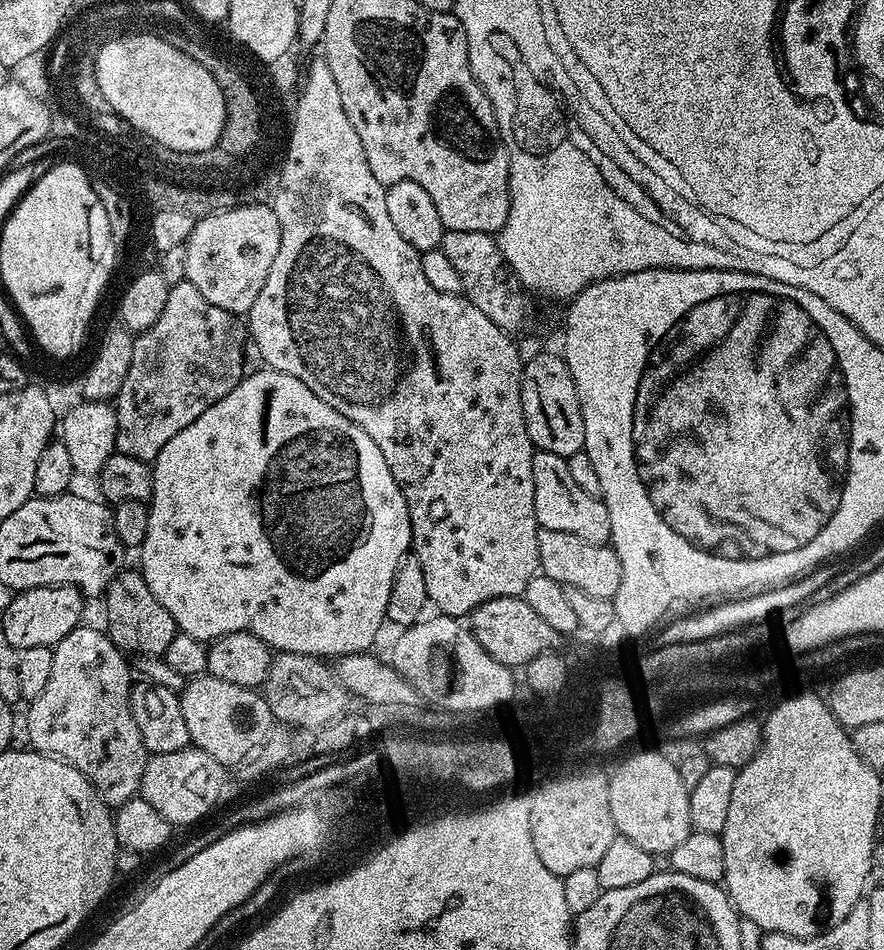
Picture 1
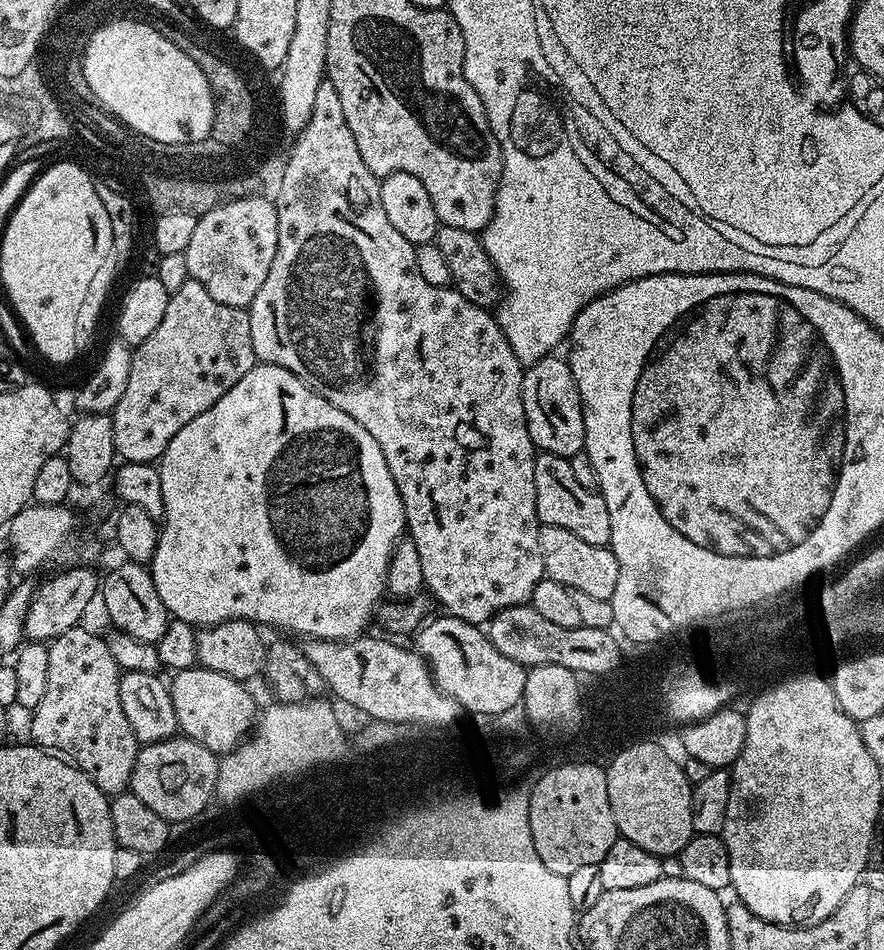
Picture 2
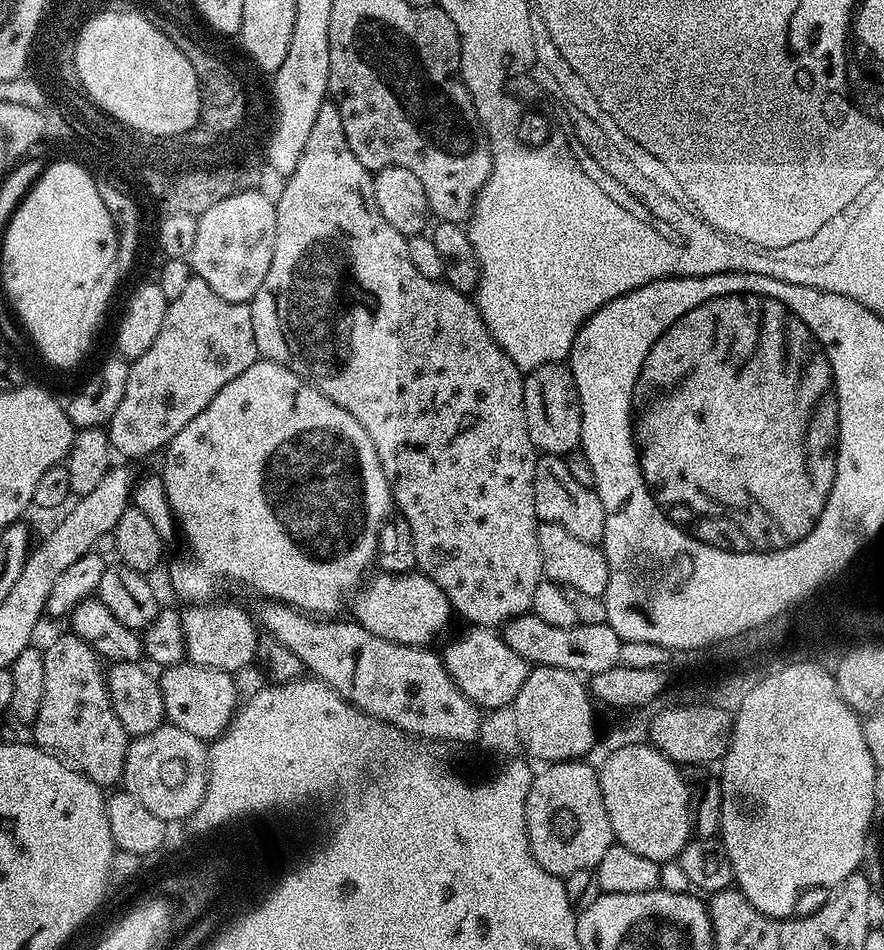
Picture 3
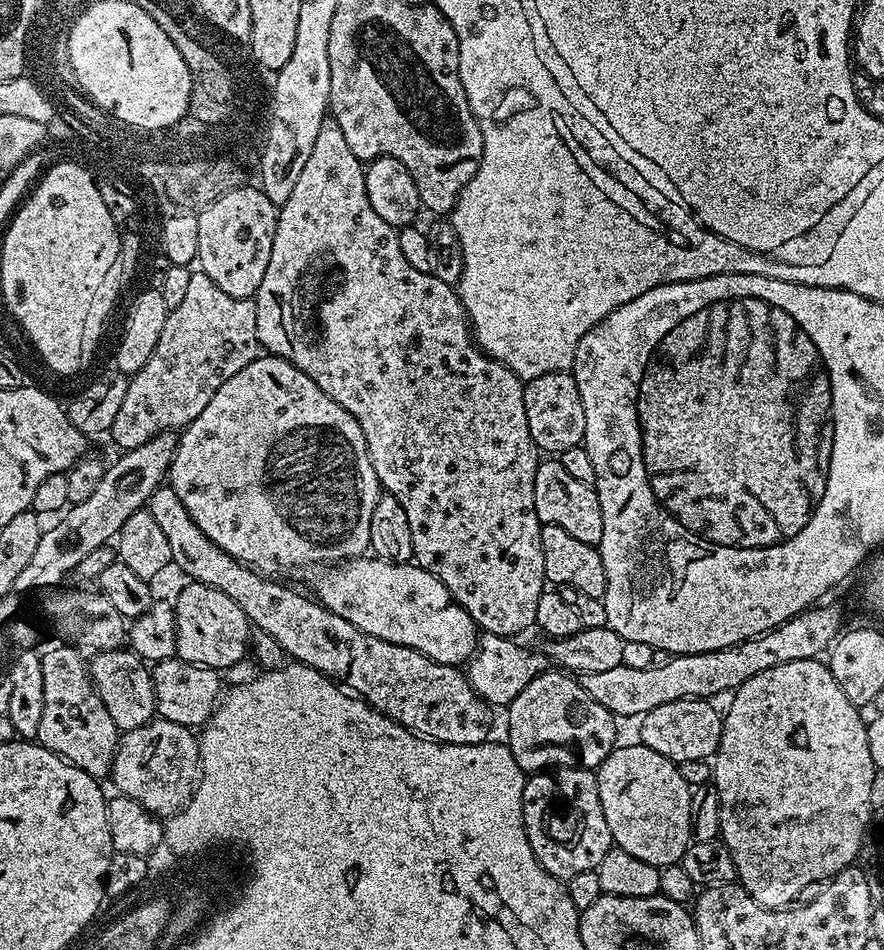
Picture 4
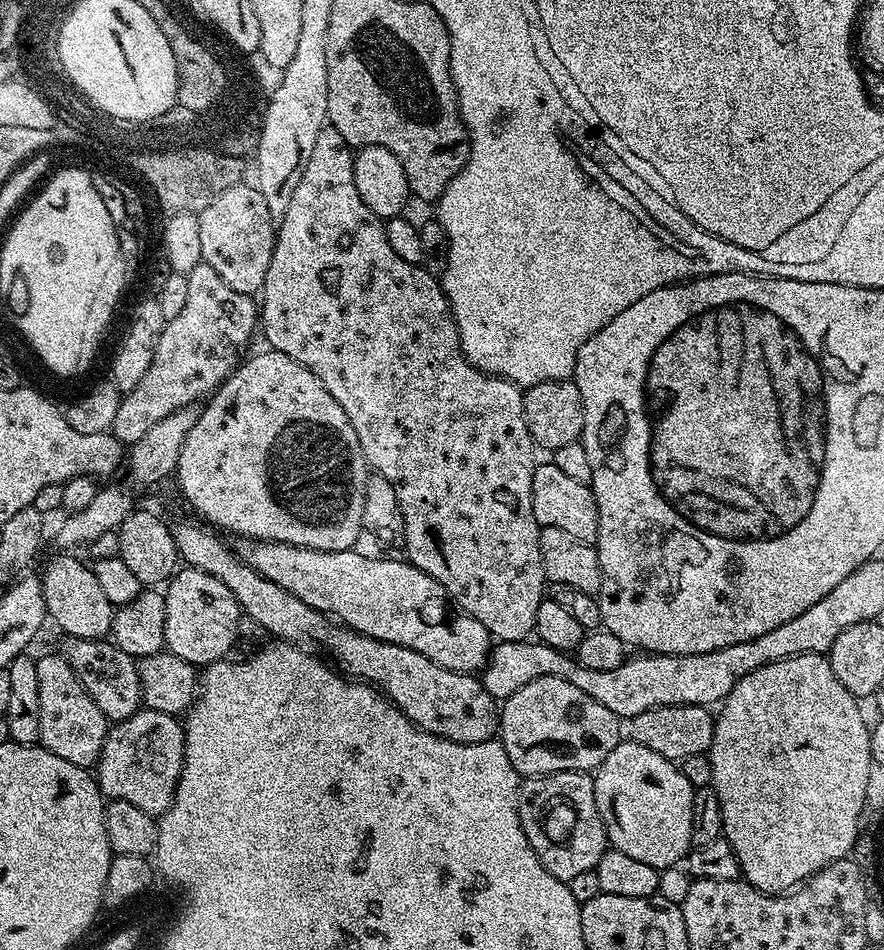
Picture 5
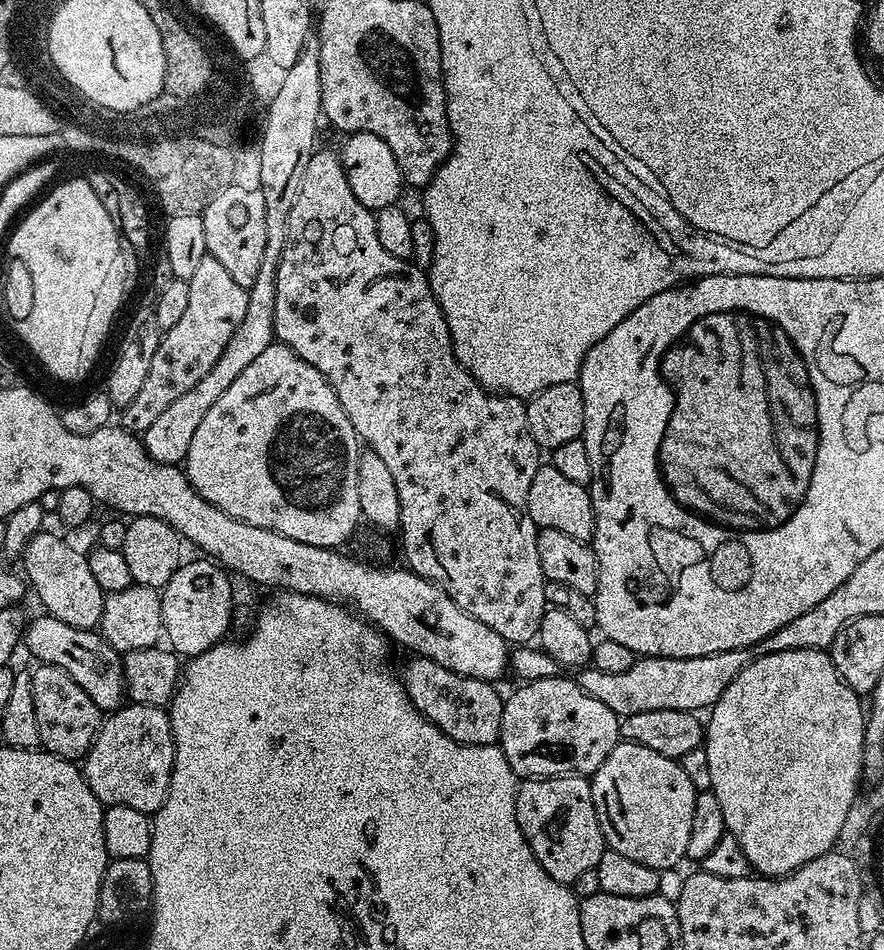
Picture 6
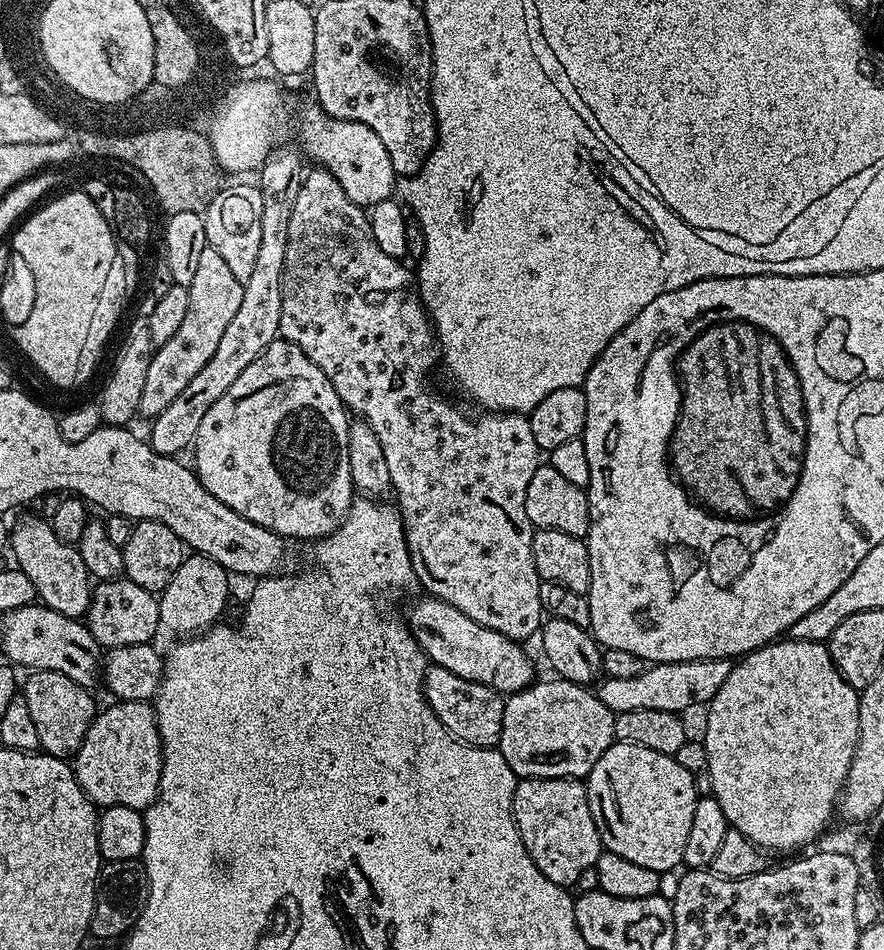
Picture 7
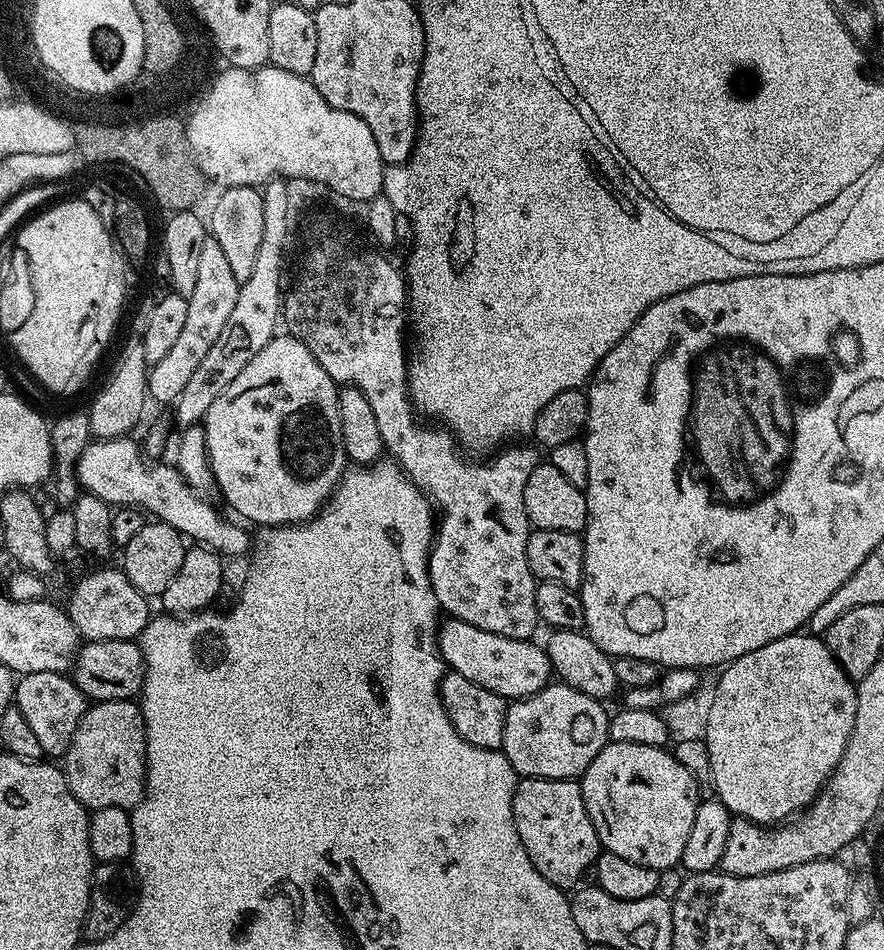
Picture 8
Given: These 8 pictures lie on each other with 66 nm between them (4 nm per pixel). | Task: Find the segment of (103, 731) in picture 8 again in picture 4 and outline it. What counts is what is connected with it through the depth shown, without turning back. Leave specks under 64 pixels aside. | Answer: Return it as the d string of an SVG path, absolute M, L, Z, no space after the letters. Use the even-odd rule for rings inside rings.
M153 718L146 726L119 737L112 763L110 781L115 791L134 798L154 815L167 818L180 812L200 779L200 741L193 729L178 722Z

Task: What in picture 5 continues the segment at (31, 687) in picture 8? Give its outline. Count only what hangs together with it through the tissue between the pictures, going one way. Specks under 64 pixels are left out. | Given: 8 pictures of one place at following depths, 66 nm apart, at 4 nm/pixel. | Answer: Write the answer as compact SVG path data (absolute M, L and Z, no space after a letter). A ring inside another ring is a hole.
M62 654L39 657L38 666L38 734L39 747L45 748L51 756L66 758L78 770L88 770L95 765L102 754L102 746L108 737L110 722L98 710L94 698L86 694L86 686Z

